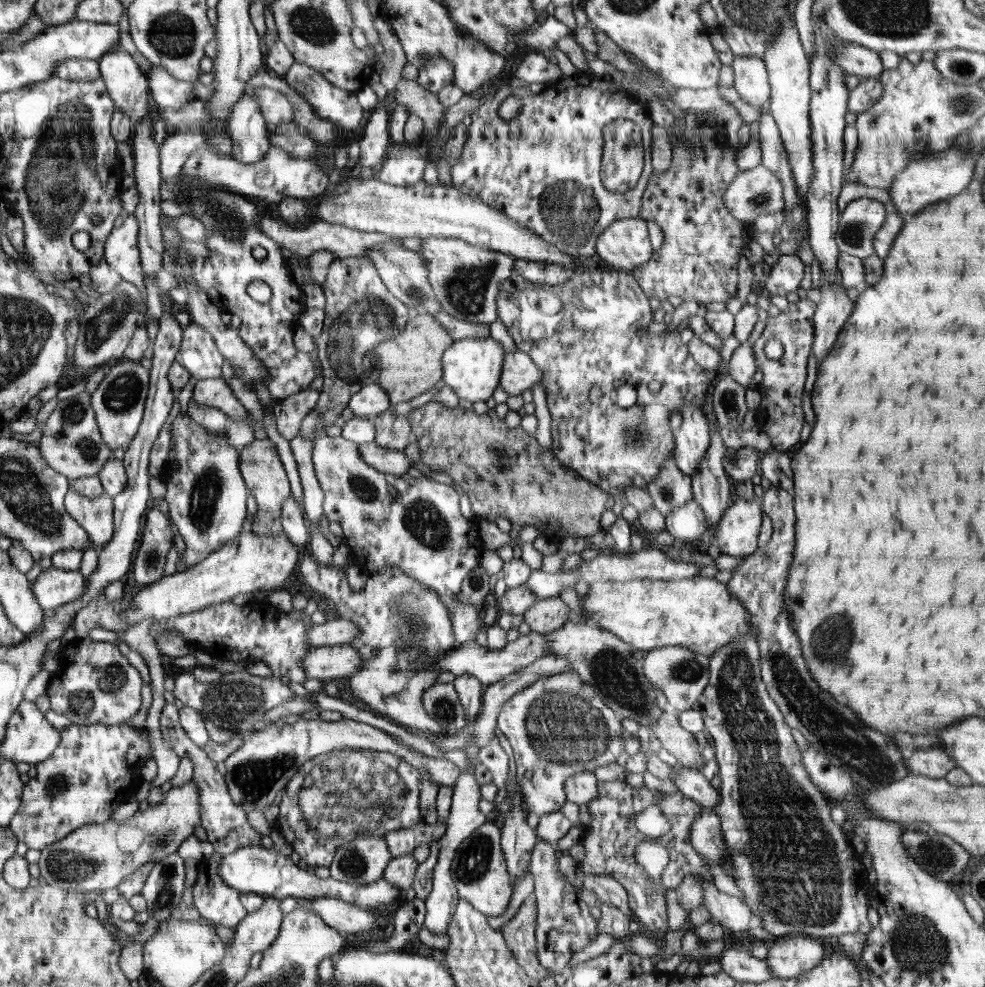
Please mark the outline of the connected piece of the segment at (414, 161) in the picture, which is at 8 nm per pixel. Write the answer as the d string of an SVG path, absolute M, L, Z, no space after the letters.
M391 144L378 174L374 174L372 179L401 187L410 186L423 180L427 162L420 150L412 148L410 144Z

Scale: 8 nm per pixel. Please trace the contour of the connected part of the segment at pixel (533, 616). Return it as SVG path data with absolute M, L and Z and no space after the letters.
M559 597L538 599L524 614L523 622L531 630L540 634L547 634L558 630L571 620L571 610Z

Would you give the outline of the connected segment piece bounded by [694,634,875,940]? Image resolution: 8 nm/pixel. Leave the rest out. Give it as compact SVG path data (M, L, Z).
M743 634L742 638L723 646L709 657L709 683L699 696L694 708L703 716L705 732L714 740L716 760L718 761L718 776L722 784L718 788L720 803L716 807L716 814L720 820L720 832L722 840L728 848L726 861L727 875L734 878L738 888L746 895L744 901L751 908L752 916L755 916L755 924L762 923L762 928L770 935L770 940L783 939L788 936L806 935L810 937L839 937L840 935L854 934L867 935L875 929L868 921L868 908L870 906L870 888L868 870L862 866L861 855L852 850L850 841L843 834L841 826L834 823L831 818L830 801L821 793L816 784L810 780L808 771L802 764L801 751L792 737L792 728L786 724L778 705L769 695L765 682L761 679L759 644L753 636Z

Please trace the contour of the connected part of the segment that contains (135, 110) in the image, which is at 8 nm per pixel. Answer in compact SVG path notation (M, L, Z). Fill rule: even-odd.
M114 45L111 51L99 58L99 68L101 70L101 79L106 82L107 91L111 99L115 101L116 106L130 117L134 126L138 121L150 114L150 105L148 102L149 84L146 76L140 70L140 66L134 61L134 58L124 50L120 45Z

